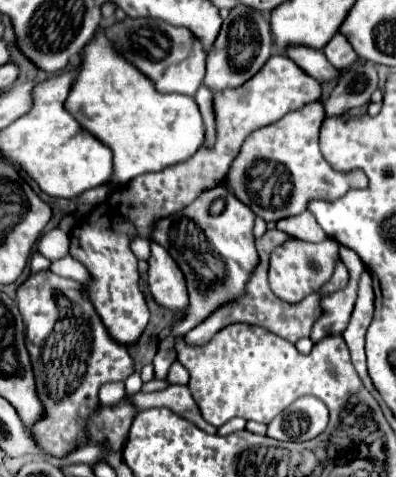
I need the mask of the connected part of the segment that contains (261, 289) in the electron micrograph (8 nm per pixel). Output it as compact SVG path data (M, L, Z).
M270 229L266 231L256 243L258 243L258 255L260 255L260 263L256 265L256 269L252 271L248 283L246 283L246 289L244 289L244 295L240 295L238 299L234 301L228 301L224 305L220 305L208 319L204 319L200 325L196 325L192 331L186 333L186 339L188 343L192 345L204 345L208 337L212 337L216 331L220 331L222 327L226 327L228 323L252 323L252 325L260 325L280 337L284 337L286 341L290 343L296 343L298 339L302 337L310 337L310 331L314 327L314 323L318 321L318 317L322 315L322 309L320 309L320 299L324 295L330 295L330 293L336 293L340 289L344 289L348 285L348 279L350 279L350 273L348 273L348 267L344 265L344 261L336 261L336 269L334 269L334 275L328 283L324 283L318 291L310 293L308 297L304 297L302 301L298 303L286 303L282 301L280 297L276 297L268 285L268 259L270 259L270 253L280 247L282 243L286 243L290 239L288 233L284 231L278 231L278 229Z

